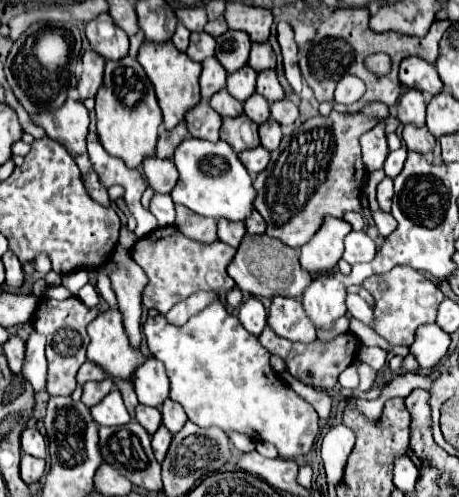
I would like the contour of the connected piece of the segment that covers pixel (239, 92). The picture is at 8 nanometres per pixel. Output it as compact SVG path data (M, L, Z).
M245 66L243 70L237 70L235 74L227 76L227 92L243 102L255 92L255 78L257 78L257 72Z

